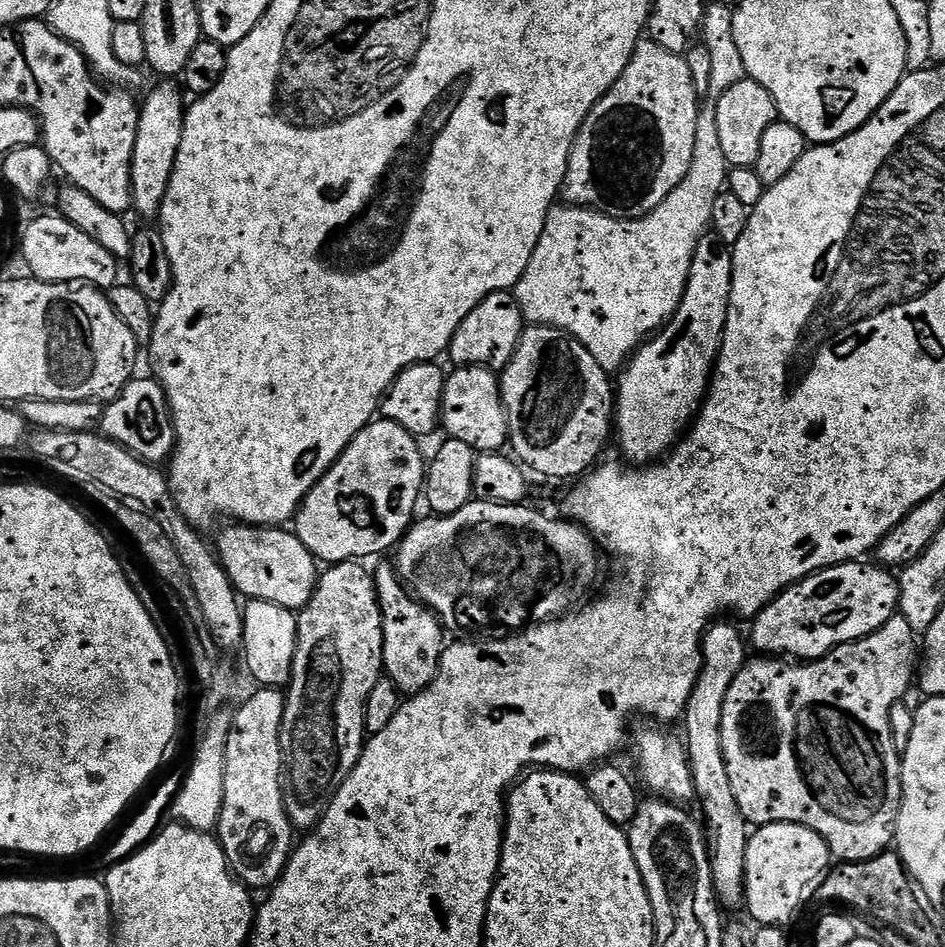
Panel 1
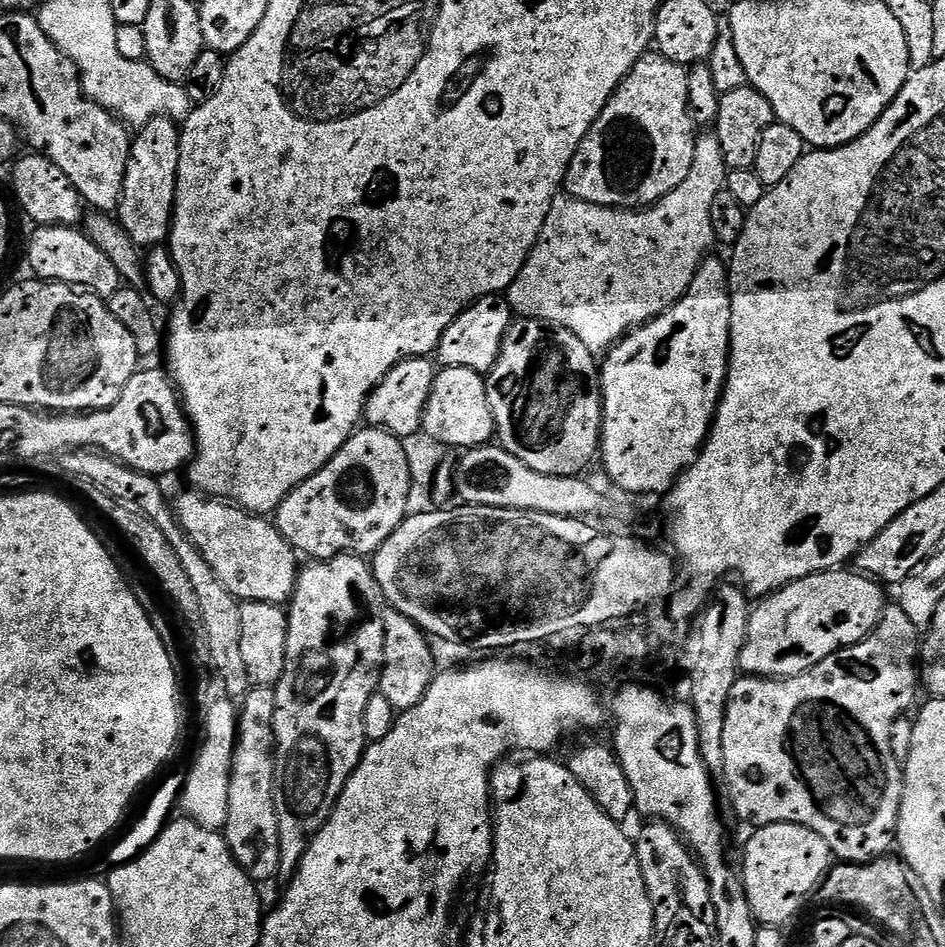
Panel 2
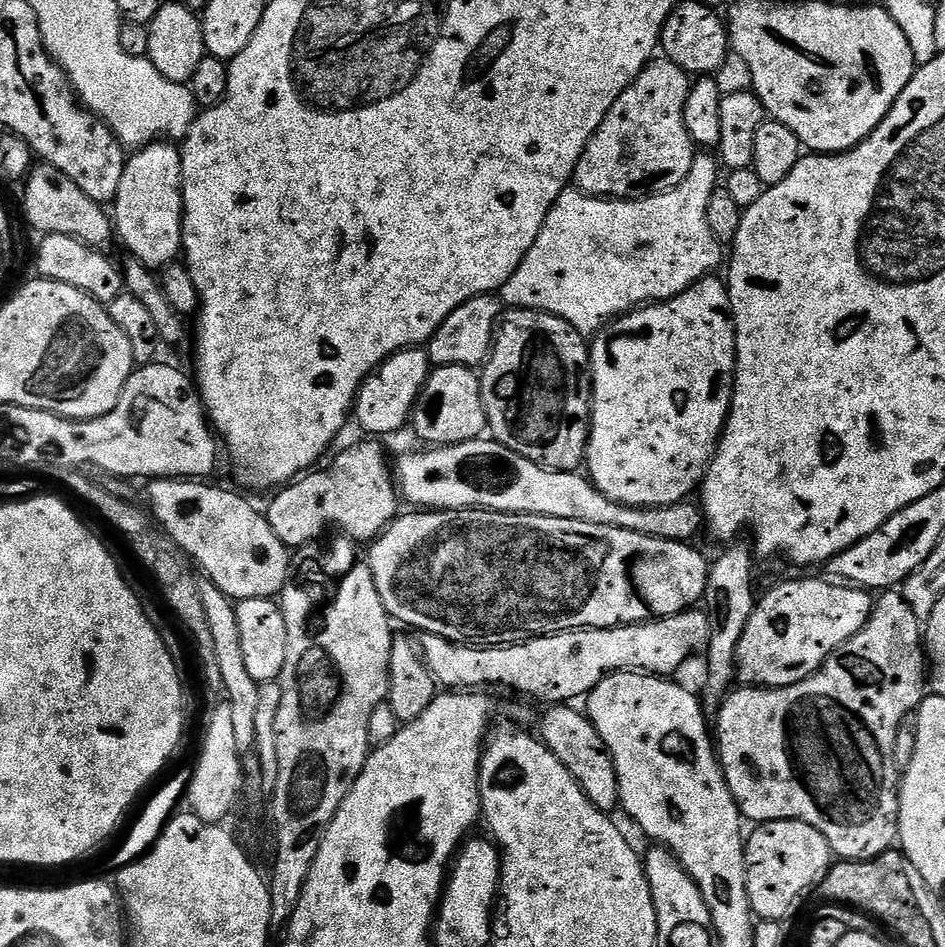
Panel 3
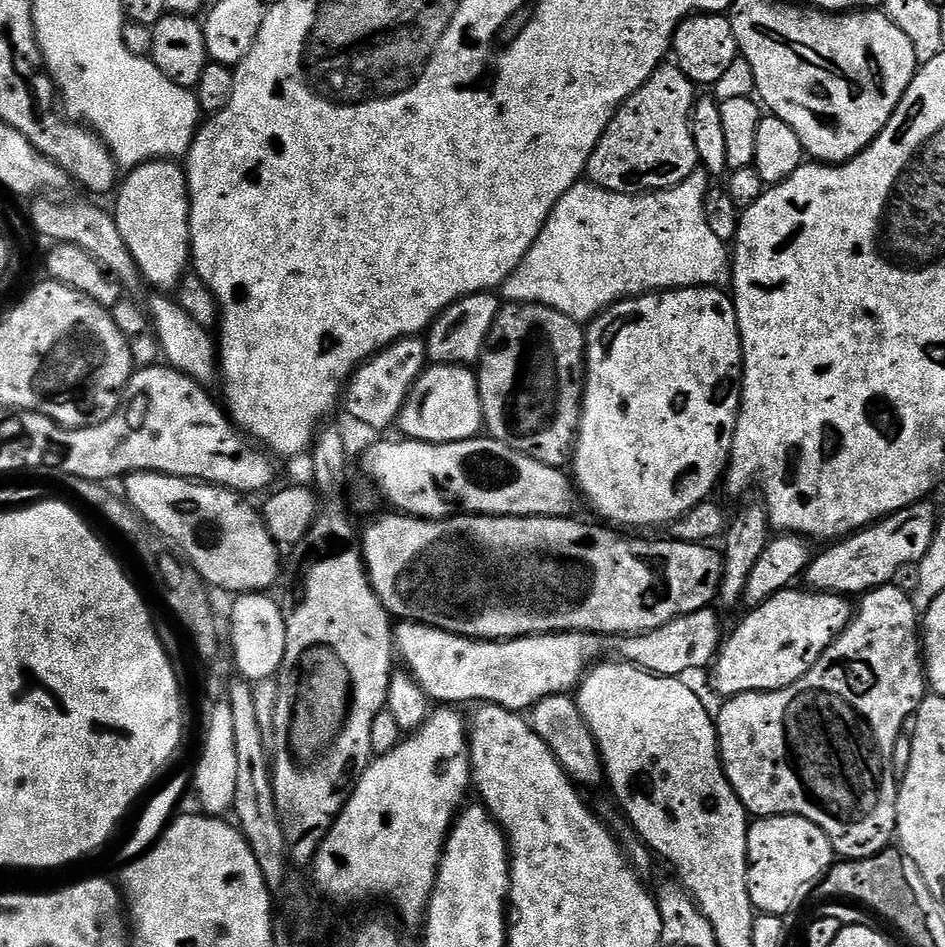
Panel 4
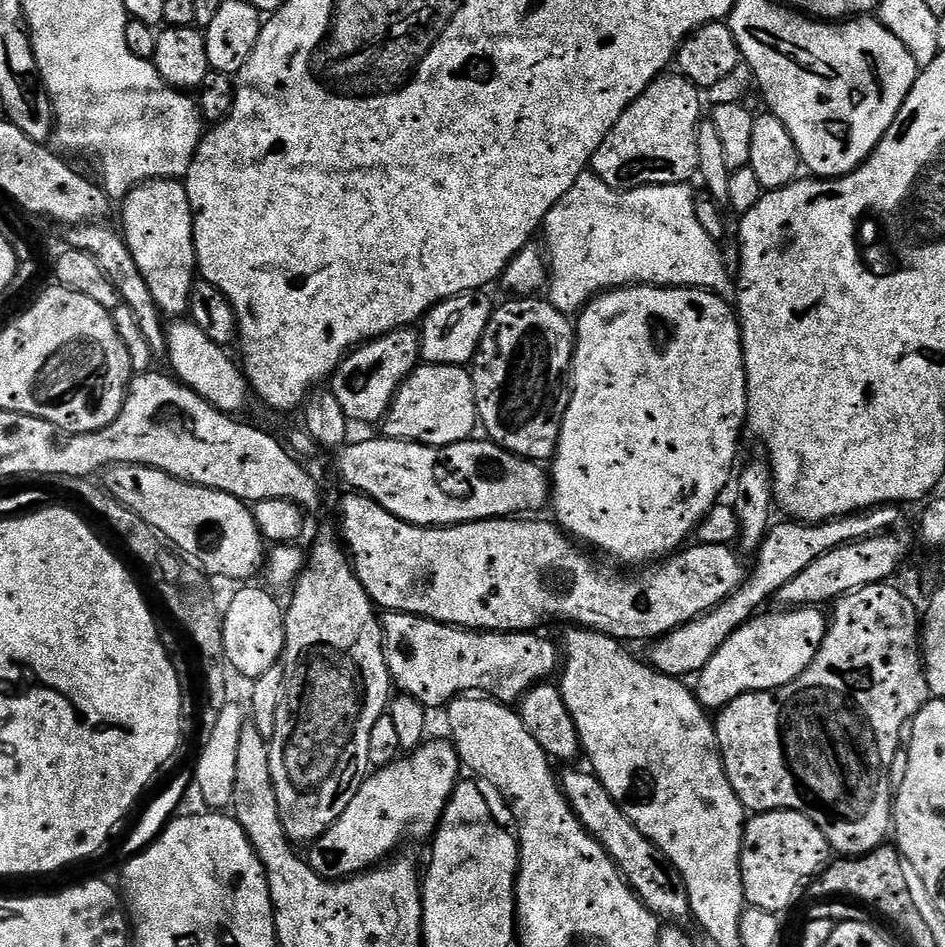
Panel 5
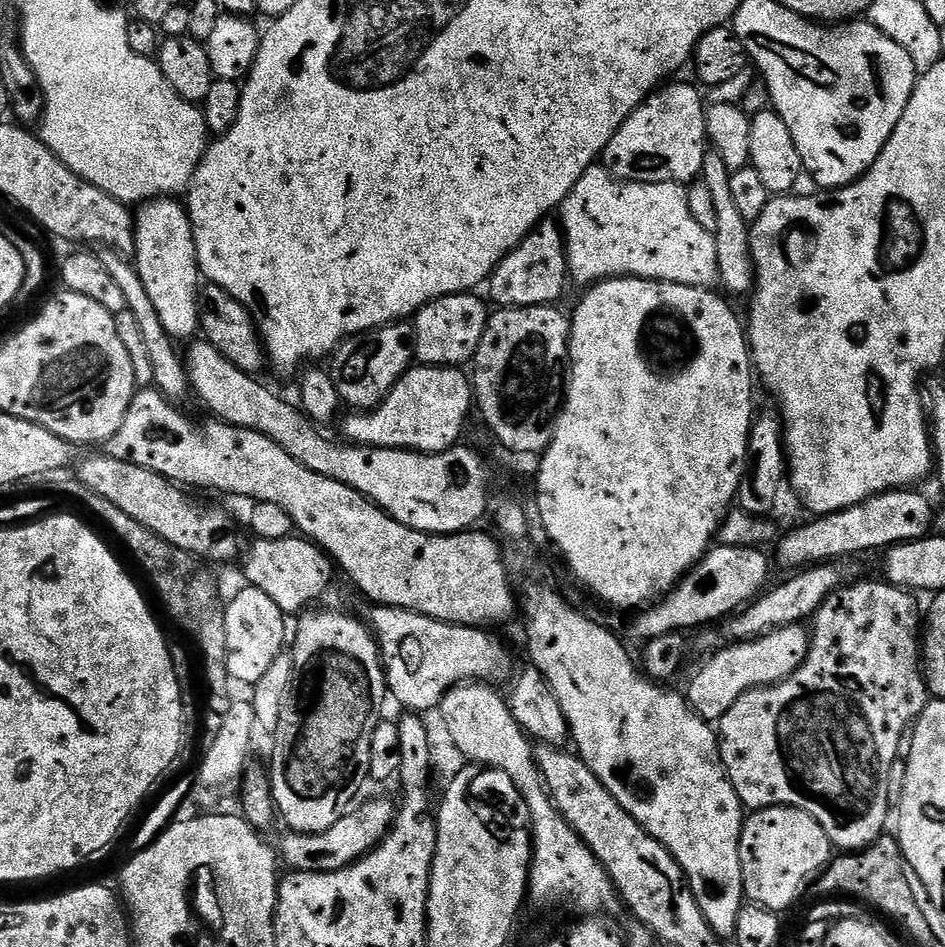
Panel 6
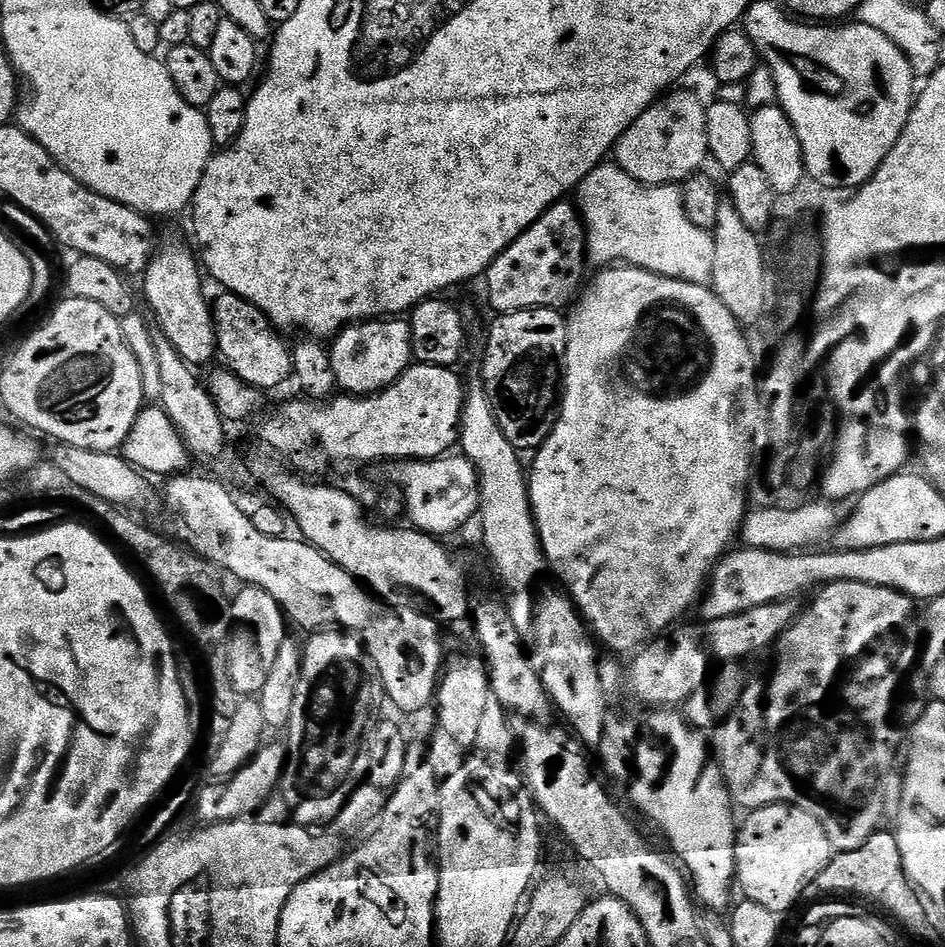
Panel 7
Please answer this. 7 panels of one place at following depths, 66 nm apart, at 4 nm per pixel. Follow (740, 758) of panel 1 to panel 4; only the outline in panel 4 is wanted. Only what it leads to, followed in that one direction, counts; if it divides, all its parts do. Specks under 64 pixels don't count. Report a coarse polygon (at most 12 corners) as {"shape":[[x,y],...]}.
{"shape":[[883,584],[798,682],[725,699],[749,817],[845,860],[896,834],[894,744],[926,695]]}

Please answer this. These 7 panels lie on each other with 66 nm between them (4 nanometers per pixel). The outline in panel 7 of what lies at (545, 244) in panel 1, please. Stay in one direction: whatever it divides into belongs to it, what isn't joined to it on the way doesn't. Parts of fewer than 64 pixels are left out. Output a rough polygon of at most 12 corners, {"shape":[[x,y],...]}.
{"shape":[[602,162],[578,189],[586,256],[711,285],[680,188]]}

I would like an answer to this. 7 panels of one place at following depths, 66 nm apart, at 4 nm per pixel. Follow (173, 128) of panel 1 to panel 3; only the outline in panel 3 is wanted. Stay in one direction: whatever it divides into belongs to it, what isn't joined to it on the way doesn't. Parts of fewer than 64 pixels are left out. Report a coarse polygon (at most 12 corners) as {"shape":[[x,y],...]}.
{"shape":[[180,148],[127,157],[114,232],[147,268],[184,247]]}

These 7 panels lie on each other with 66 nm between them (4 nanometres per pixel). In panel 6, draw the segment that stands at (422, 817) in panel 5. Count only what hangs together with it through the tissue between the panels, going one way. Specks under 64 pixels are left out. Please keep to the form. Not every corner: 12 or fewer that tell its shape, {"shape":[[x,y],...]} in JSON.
{"shape":[[368,800],[330,830],[288,834],[298,872],[337,872],[392,827],[394,804]]}

